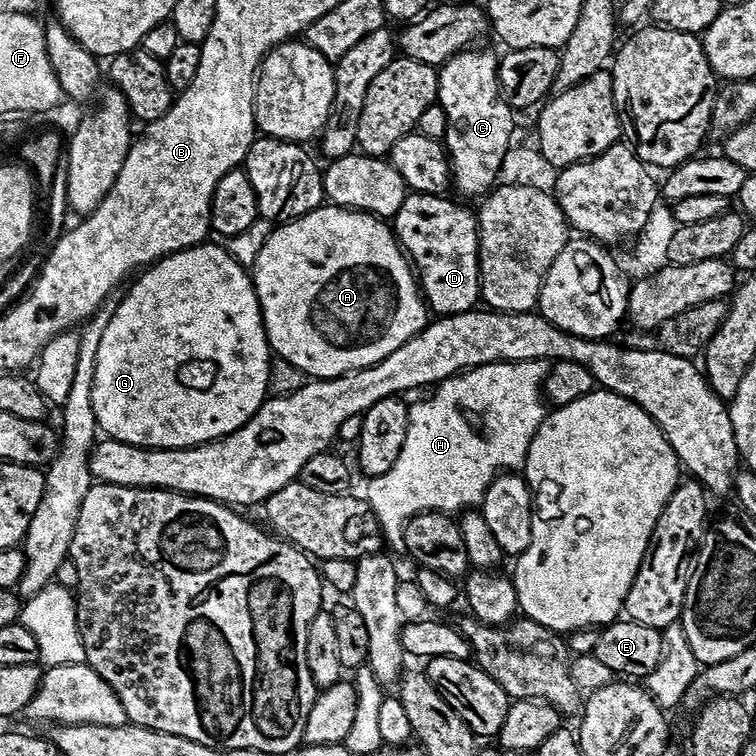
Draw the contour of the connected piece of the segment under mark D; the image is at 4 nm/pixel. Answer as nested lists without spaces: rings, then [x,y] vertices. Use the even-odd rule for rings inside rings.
[[[409,191],[390,220],[396,239],[422,281],[431,311],[440,316],[473,311],[482,300],[478,216],[473,209],[471,212],[458,201],[448,198],[434,192]]]

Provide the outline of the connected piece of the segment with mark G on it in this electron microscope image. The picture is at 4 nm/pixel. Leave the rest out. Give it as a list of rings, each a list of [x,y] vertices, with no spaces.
[[[212,243],[195,244],[193,248],[183,248],[180,252],[161,256],[155,264],[145,267],[139,273],[140,281],[128,293],[123,293],[114,318],[110,318],[110,326],[106,326],[106,334],[102,334],[102,346],[98,346],[98,358],[94,366],[92,405],[99,431],[105,437],[136,444],[139,448],[193,448],[195,444],[204,444],[207,440],[220,440],[241,428],[260,409],[260,405],[269,395],[268,335],[264,329],[258,294],[252,284],[249,269],[236,261],[227,247],[220,245],[219,248]]]

